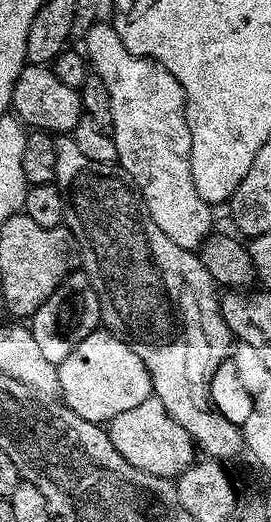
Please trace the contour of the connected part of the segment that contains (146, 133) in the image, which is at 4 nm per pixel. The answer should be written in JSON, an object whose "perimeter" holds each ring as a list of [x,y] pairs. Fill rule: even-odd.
{"perimeter":[[[96,21],[88,29],[85,42],[87,51],[85,58],[90,70],[101,81],[105,81],[105,89],[109,89],[109,101],[113,109],[113,121],[110,132],[117,145],[117,163],[127,173],[127,178],[139,191],[151,220],[183,251],[195,251],[203,246],[208,235],[212,234],[212,204],[206,203],[197,193],[197,185],[193,185],[191,176],[191,127],[187,123],[187,105],[183,97],[181,85],[160,63],[154,59],[145,59],[141,55],[131,55],[129,49],[121,41],[117,29],[110,22]]]}

